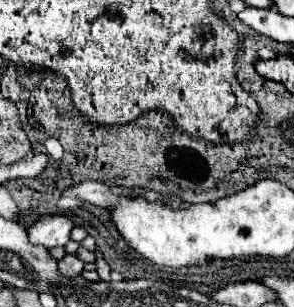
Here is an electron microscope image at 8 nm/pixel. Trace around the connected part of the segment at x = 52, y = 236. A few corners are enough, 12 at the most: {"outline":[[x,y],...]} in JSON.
{"outline":[[48,214],[28,228],[32,244],[66,246],[74,220]]}

